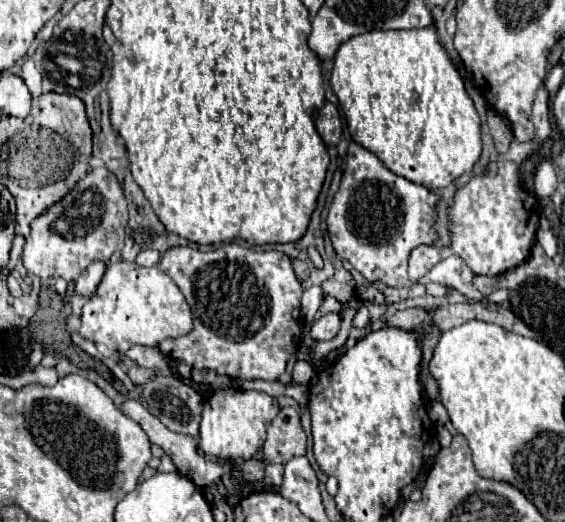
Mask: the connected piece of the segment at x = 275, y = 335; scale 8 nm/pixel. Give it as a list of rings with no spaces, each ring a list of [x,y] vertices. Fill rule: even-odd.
[[[226,243],[214,251],[198,251],[192,247],[176,245],[162,253],[158,267],[172,277],[178,289],[184,293],[194,319],[194,329],[176,339],[162,341],[158,349],[168,355],[186,361],[196,369],[214,369],[220,375],[232,379],[266,379],[276,381],[284,371],[288,359],[296,351],[296,343],[302,335],[300,297],[302,285],[294,275],[292,261],[282,251],[260,251],[246,249],[238,243]]]

